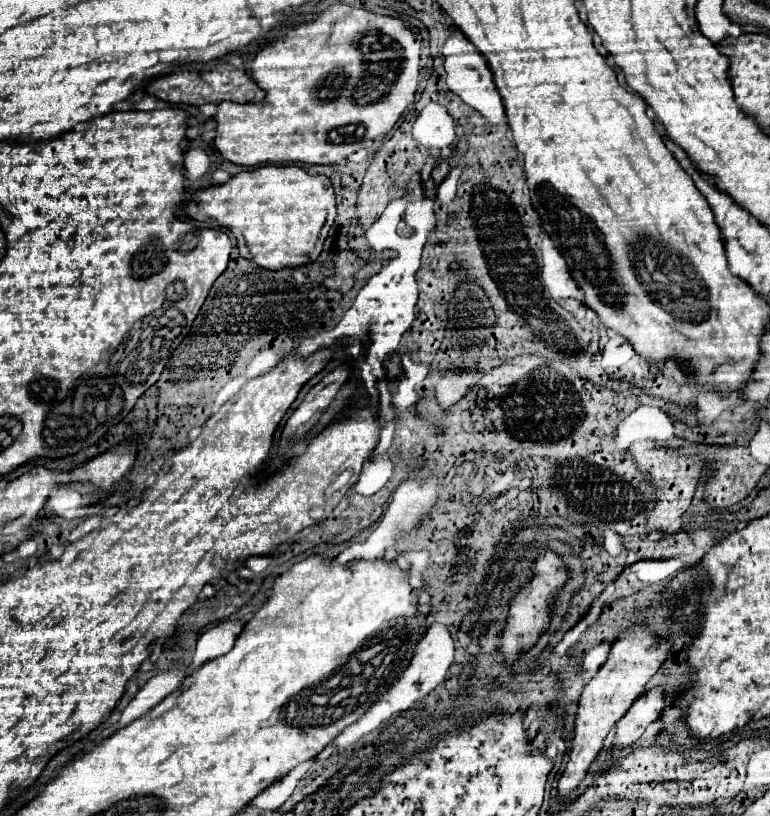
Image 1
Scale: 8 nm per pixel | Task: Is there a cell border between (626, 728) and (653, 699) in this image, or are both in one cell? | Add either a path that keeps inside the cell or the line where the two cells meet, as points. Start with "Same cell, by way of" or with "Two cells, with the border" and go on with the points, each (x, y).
Same cell, by way of (641, 714)

